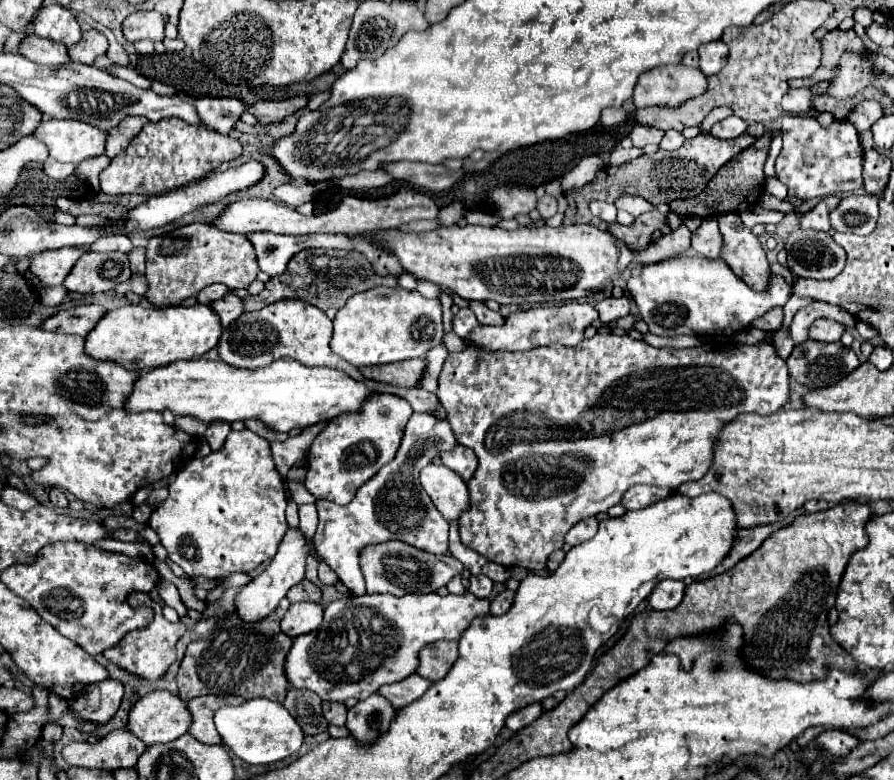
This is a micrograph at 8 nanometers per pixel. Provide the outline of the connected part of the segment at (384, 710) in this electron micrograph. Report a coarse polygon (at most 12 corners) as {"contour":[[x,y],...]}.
{"contour":[[374,693],[348,709],[346,727],[360,745],[390,729],[396,707]]}

